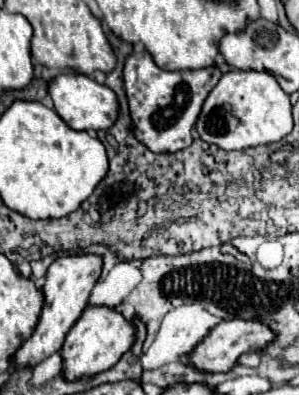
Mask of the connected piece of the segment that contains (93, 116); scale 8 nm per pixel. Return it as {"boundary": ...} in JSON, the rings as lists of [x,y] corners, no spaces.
{"boundary":[[[79,72],[55,76],[49,84],[49,96],[53,98],[55,112],[75,130],[107,130],[111,128],[115,116],[119,114],[115,92],[111,92],[111,88],[97,84],[93,78]]]}

